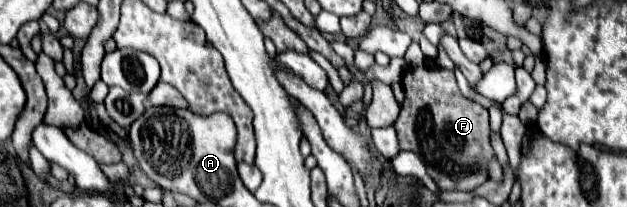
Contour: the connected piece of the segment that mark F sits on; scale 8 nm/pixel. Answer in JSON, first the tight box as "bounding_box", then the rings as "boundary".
{"bounding_box":[394,67,494,191],"boundary":[[[408,67],[402,77],[402,85],[406,99],[402,103],[402,113],[394,123],[400,149],[414,151],[424,161],[426,173],[434,179],[440,191],[474,191],[488,179],[486,163],[494,155],[488,139],[488,109],[478,105],[476,101],[466,99],[456,85],[454,71],[446,71],[442,67]]]}

